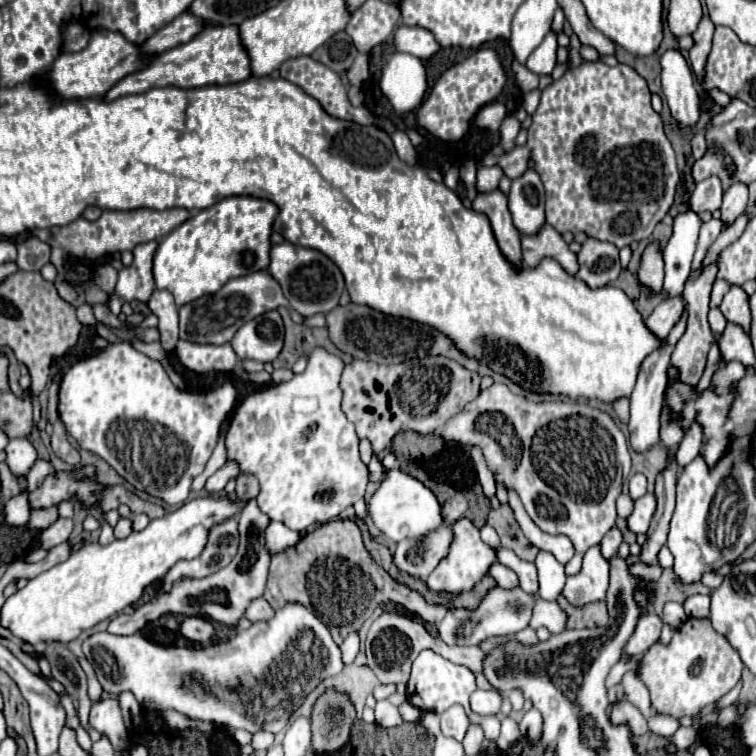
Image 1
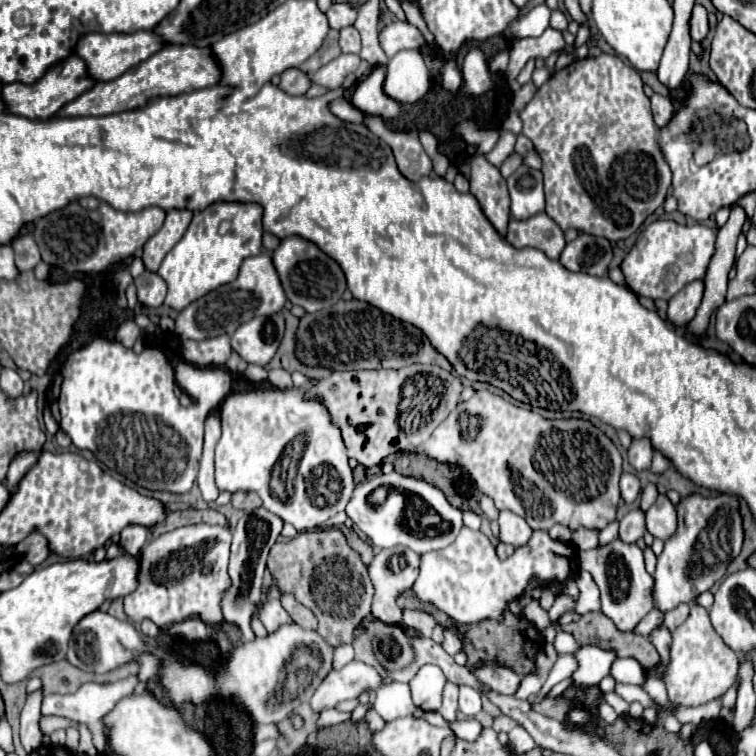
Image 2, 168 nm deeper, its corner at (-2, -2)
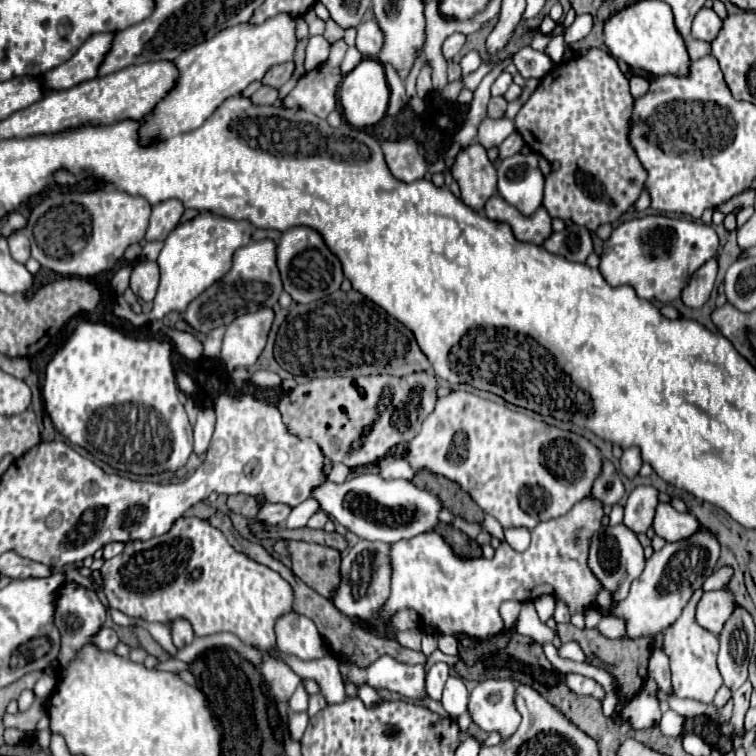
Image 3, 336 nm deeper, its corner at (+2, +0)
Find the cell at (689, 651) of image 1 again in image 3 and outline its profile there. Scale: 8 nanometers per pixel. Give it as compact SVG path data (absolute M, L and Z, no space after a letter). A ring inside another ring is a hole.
M703 589L693 593L691 601L685 605L683 613L677 617L673 625L665 629L665 645L663 651L671 661L671 681L673 681L673 693L677 697L695 699L701 703L711 703L717 689L723 685L719 667L717 667L717 653L719 653L719 639L703 629L695 619L697 603L703 595Z

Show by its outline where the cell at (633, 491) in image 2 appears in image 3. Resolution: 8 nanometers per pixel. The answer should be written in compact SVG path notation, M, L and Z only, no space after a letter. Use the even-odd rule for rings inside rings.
M611 461L603 463L603 473L595 481L591 495L597 497L603 505L615 505L625 495L625 487L623 487L621 475L617 473L617 469L613 467Z

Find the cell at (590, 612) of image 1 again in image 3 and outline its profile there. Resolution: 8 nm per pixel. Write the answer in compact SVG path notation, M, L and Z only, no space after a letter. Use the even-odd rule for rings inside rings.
M559 623L557 635L559 635L561 643L577 641L593 665L607 669L607 671L623 669L623 673L613 673L619 679L619 693L617 695L621 699L631 699L643 687L643 681L647 679L647 661L651 657L651 643L653 643L651 637L643 635L637 639L615 639L613 641L613 639L607 639L605 635L601 635L599 629L577 629L573 623Z

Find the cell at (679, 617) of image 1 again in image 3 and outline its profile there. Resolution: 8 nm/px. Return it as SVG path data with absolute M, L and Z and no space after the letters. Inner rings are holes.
M603 617L601 623L597 625L597 629L609 637L609 639L623 639L627 637L627 623L625 619L619 619L619 617Z

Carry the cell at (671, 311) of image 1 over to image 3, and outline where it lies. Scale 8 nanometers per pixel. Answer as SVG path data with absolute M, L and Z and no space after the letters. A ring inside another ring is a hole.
M709 259L701 269L697 269L697 273L693 273L691 281L687 283L687 287L681 291L681 301L687 307L701 307L713 289L715 283L715 275L717 275L717 261Z

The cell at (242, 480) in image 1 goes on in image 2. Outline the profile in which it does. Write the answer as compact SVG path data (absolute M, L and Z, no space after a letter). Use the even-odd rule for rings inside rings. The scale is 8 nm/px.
M235 493L231 497L231 505L235 509L243 509L243 511L255 511L257 507L261 507L261 499L255 493Z

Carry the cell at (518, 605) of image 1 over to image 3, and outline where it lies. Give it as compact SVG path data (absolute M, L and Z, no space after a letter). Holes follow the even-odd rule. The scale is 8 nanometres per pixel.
M439 635L439 649L445 655L457 655L457 641L451 635Z

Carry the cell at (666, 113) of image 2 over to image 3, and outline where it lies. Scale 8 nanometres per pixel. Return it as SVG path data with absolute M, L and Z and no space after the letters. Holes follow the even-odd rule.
M631 77L629 85L631 85L631 93L635 99L641 99L649 91L649 81L643 77Z

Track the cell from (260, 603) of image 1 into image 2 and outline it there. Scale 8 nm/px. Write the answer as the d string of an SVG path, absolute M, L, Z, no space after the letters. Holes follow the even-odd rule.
M266 569L264 574L264 586L267 589L267 597L265 607L263 607L261 615L259 615L259 619L263 621L263 625L267 627L267 631L273 633L273 631L277 631L277 627L281 627L281 625L285 625L285 623L293 623L293 619L291 619L289 613L281 607L281 594L279 590L274 587L274 582L268 569Z

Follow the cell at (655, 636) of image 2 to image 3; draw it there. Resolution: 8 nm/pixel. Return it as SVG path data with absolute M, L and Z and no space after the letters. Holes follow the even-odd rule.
M655 649L649 659L649 677L659 683L661 689L671 693L671 673L669 673L669 659L661 649Z

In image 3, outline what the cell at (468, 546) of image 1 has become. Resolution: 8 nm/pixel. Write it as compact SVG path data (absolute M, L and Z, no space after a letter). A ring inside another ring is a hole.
M587 497L585 501L579 501L565 517L557 517L553 521L545 521L537 525L531 531L531 545L523 553L513 551L503 541L497 547L493 559L459 557L439 533L427 533L421 537L413 537L409 541L399 541L397 545L391 545L393 581L391 581L389 601L385 603L381 613L381 621L389 621L389 617L399 609L415 609L425 627L433 627L439 633L447 633L447 635L463 633L479 639L479 637L497 635L505 629L505 623L499 615L499 605L507 599L525 603L525 601L535 601L541 595L555 595L557 599L563 599L569 605L571 613L579 613L579 611L585 613L589 607L599 609L595 605L595 595L601 589L601 585L597 585L597 579L593 577L593 573L589 573L587 551L589 551L589 537L601 527L601 519L603 519L601 501Z

